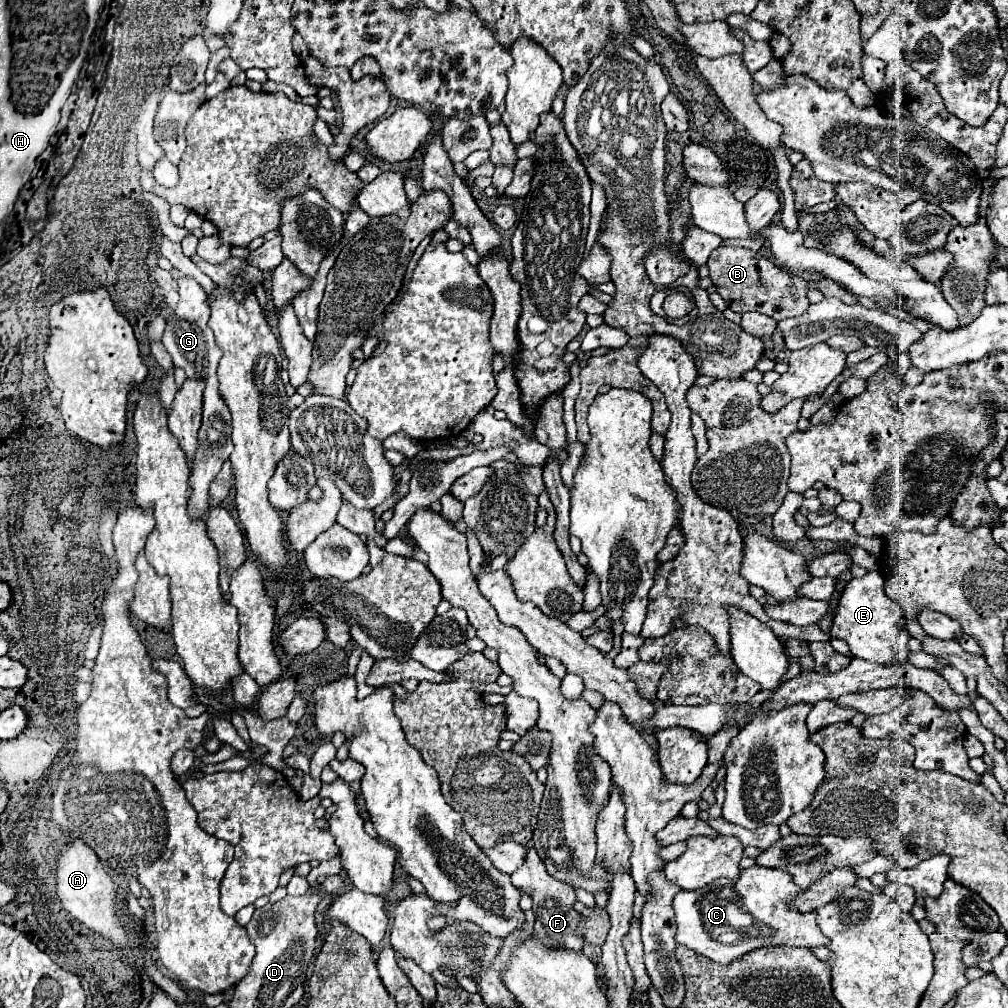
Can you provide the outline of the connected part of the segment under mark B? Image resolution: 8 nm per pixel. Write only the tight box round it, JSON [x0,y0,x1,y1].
[706,245,810,321]

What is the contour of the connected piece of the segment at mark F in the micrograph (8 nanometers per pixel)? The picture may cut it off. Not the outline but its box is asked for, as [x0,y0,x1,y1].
[510,849,584,953]

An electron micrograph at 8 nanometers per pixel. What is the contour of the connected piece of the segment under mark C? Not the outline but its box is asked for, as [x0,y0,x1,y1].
[672,865,830,963]

